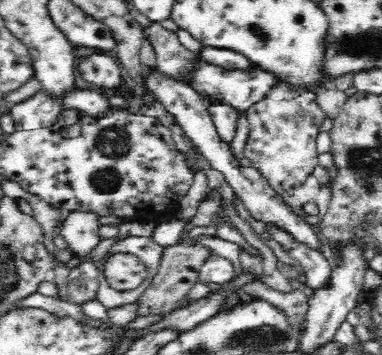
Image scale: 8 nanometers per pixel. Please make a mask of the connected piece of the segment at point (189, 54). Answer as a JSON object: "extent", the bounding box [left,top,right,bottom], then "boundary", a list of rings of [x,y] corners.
{"extent":[144,22,201,86],"boundary":[[[151,22],[144,29],[144,37],[155,48],[156,69],[167,74],[169,78],[189,86],[196,66],[201,63],[201,57],[197,53],[185,49],[179,43],[175,32],[164,29],[157,22]]]}

